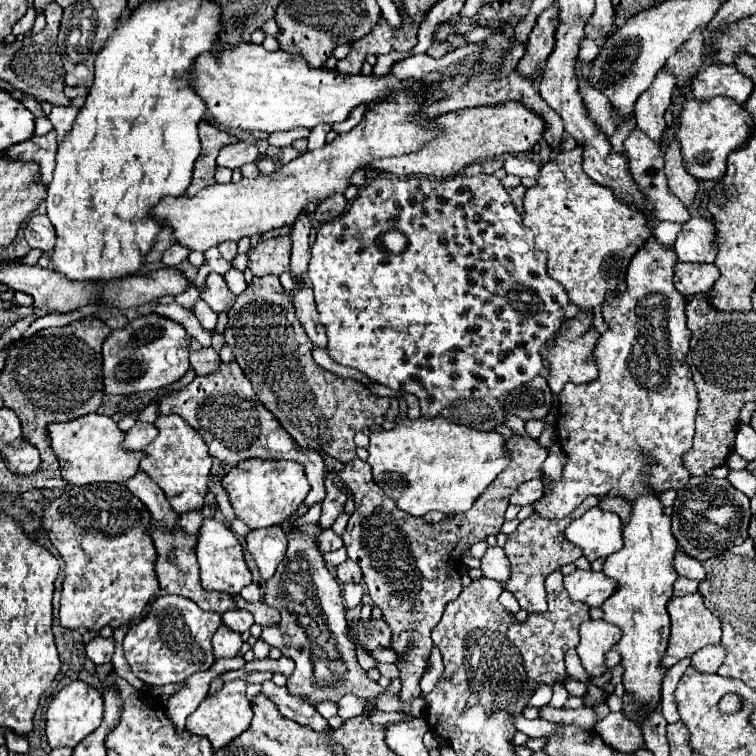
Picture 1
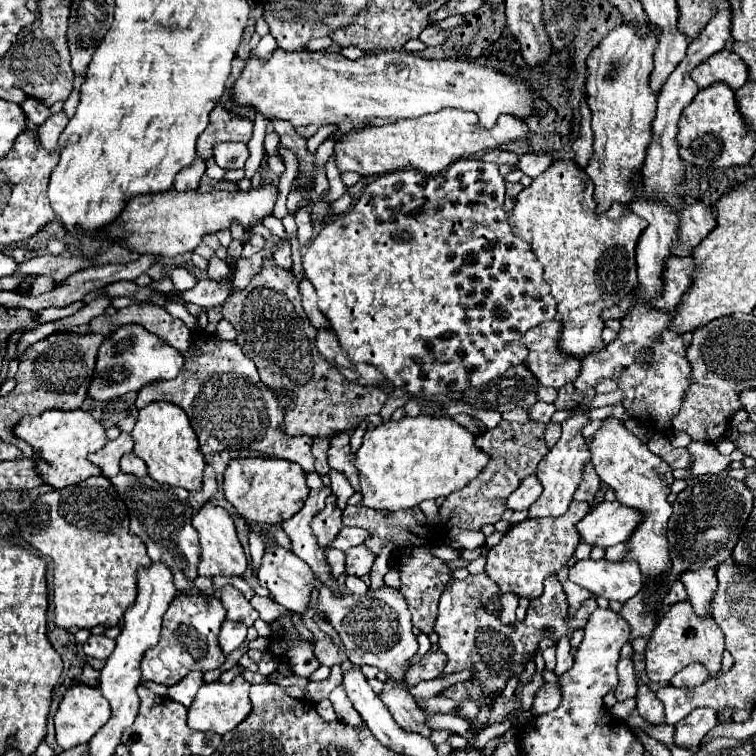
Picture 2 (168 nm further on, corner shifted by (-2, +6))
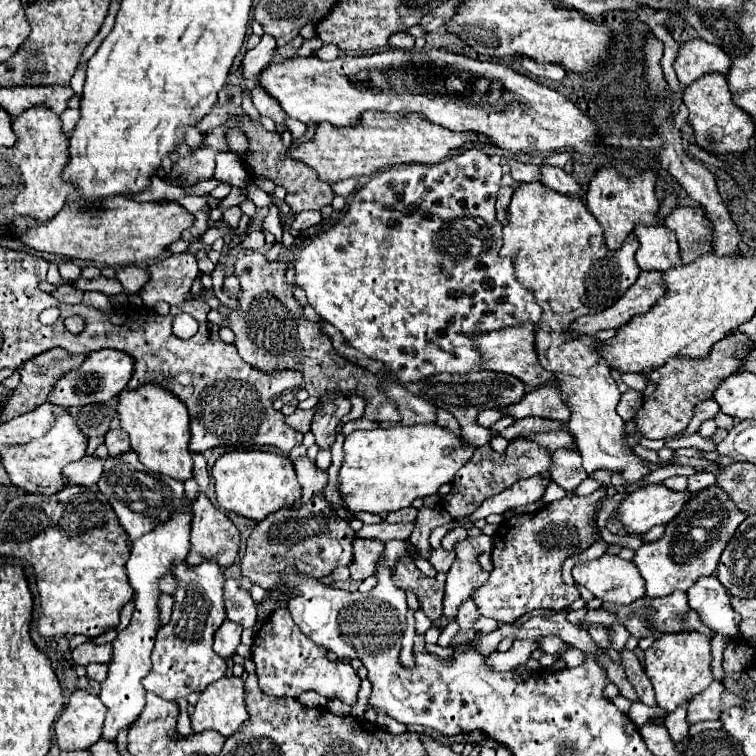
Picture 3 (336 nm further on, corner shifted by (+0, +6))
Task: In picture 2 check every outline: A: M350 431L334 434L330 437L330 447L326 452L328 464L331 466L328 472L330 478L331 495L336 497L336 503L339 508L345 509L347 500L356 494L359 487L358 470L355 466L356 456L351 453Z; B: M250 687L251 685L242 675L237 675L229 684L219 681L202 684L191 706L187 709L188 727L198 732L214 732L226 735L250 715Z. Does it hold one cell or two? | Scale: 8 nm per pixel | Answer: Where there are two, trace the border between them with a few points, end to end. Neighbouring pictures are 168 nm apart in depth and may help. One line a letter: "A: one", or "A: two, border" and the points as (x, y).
A: two, border (331, 467), (337, 469), (356, 488)
B: one

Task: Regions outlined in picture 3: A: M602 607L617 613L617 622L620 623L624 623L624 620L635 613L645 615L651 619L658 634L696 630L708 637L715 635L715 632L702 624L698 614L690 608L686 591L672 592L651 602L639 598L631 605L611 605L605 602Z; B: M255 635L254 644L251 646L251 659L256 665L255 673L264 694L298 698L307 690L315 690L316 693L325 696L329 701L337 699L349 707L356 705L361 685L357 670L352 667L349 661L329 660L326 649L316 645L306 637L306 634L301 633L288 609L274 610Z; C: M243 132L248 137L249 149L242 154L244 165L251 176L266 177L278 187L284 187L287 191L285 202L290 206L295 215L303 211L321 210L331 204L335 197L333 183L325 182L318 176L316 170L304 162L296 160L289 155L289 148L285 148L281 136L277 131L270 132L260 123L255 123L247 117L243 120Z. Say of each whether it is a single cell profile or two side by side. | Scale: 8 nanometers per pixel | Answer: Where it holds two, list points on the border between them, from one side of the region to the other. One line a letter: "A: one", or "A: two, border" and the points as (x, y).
A: one
B: one
C: one

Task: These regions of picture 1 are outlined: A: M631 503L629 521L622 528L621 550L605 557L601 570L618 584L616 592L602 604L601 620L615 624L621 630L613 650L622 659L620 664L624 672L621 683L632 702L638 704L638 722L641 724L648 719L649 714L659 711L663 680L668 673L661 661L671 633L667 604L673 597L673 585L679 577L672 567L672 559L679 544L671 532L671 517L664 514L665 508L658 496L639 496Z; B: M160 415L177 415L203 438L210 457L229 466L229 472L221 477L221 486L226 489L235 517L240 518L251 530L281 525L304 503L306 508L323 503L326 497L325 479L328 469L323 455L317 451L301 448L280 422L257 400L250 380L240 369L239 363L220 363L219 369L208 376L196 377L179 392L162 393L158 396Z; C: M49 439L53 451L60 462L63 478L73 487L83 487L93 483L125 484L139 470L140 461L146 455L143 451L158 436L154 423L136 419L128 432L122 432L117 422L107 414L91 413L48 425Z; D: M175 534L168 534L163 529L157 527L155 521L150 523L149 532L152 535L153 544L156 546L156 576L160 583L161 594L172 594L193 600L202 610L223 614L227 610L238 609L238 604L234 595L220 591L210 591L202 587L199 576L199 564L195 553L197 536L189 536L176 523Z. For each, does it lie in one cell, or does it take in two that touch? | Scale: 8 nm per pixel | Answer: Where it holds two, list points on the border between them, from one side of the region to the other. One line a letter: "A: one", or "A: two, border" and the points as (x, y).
A: one
B: two, border (230, 467), (248, 457), (291, 459), (299, 462), (303, 465), (310, 486), (303, 502)
C: two, border (127, 432), (122, 444), (129, 450), (142, 451)
D: one

